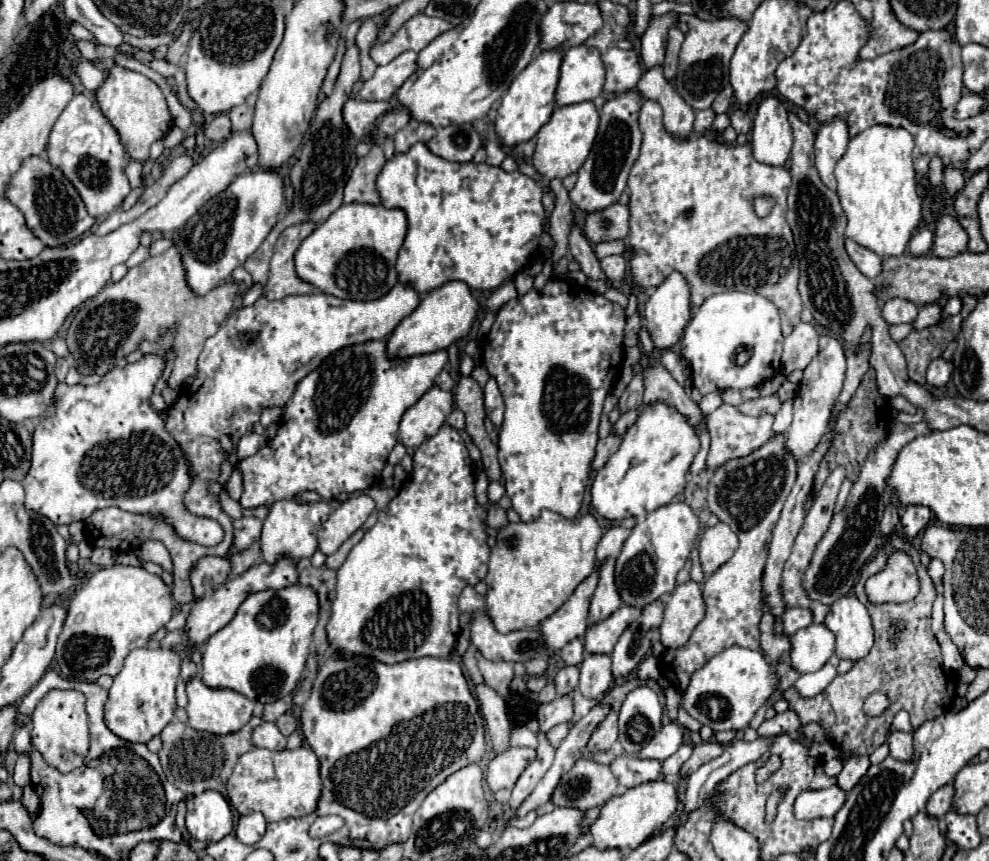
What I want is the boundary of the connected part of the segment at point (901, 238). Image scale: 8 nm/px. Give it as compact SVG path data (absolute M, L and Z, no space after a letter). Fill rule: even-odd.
M872 125L854 135L844 157L836 163L838 197L848 217L846 237L882 255L904 255L906 245L920 223L922 199L916 193L912 165L914 137L900 127Z

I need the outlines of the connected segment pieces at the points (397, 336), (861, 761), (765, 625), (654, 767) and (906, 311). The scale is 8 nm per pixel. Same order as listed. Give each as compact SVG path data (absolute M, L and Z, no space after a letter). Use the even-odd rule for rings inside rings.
M448 281L442 287L424 293L414 313L408 315L404 321L400 321L400 325L388 337L388 353L390 357L412 357L448 349L454 341L468 335L476 315L478 315L478 301L474 299L470 287L462 281Z
M854 755L844 763L842 773L838 775L838 787L844 789L846 793L864 777L864 773L870 767L870 759L868 755Z
M764 603L764 617L762 617L762 623L760 623L762 651L770 661L788 663L788 659L790 659L788 657L790 655L790 639L788 637L776 637L774 631L772 631L772 625L774 625L774 617L770 615L770 609Z
M626 753L618 755L610 763L610 769L622 787L636 787L636 785L646 783L646 781L662 779L662 775L660 775L662 763L660 761L640 759L640 757L632 757Z
M888 299L882 307L882 317L890 323L890 325L896 325L896 323L912 323L918 315L918 305L912 303L912 301L906 301L906 299Z

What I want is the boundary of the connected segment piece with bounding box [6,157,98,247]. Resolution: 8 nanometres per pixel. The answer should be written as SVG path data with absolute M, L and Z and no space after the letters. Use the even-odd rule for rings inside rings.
M26 157L24 165L12 175L6 197L20 207L20 211L26 217L26 225L32 229L32 233L48 247L66 245L74 239L78 239L84 231L88 231L98 219L88 215L84 201L80 201L80 195L76 193L76 187L56 169L48 159L42 157Z

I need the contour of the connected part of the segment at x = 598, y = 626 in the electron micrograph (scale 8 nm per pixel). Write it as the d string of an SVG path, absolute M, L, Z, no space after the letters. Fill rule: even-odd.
M620 607L614 611L608 619L592 623L584 633L584 651L586 653L604 653L610 655L618 637L624 633L624 629L640 615L634 607Z

